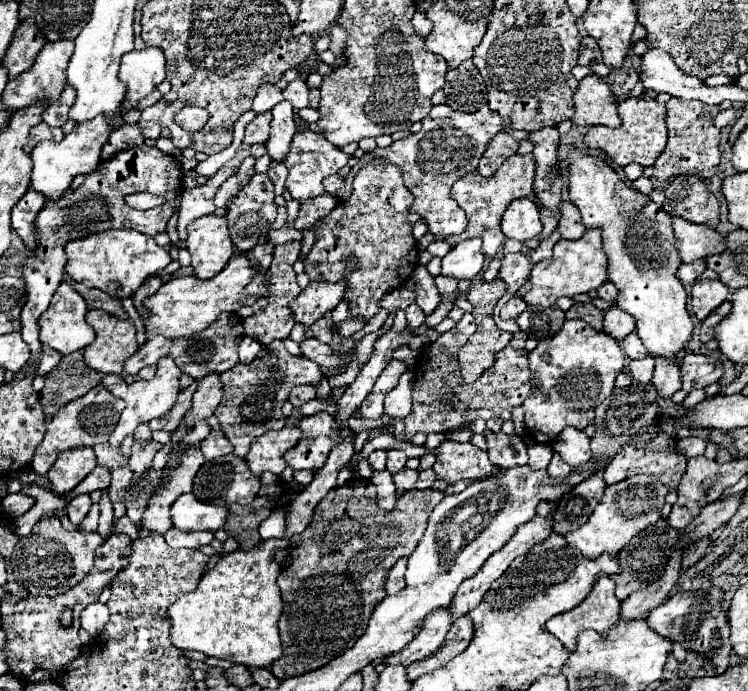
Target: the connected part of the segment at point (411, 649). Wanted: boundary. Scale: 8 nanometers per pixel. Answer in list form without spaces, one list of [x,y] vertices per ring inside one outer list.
[[[451,607],[435,609],[433,613],[429,613],[429,617],[425,617],[425,621],[421,623],[421,629],[415,633],[413,641],[409,645],[405,645],[405,649],[401,649],[399,653],[393,653],[385,659],[387,665],[399,665],[399,663],[411,665],[419,659],[433,655],[445,641],[453,621],[455,619],[451,615]]]

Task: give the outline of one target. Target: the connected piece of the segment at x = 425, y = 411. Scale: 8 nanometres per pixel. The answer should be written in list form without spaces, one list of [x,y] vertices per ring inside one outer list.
[[[465,313],[457,325],[439,335],[437,341],[427,343],[421,347],[417,365],[415,365],[415,383],[413,383],[413,409],[403,419],[405,421],[405,441],[411,441],[415,433],[447,433],[451,429],[467,427],[477,419],[499,419],[503,411],[513,411],[515,407],[523,405],[523,401],[531,393],[531,373],[527,363],[527,333],[517,331],[513,333],[511,343],[499,351],[495,365],[489,367],[475,383],[467,385],[463,381],[459,367],[457,367],[457,351],[462,347],[473,333],[477,325],[471,313]]]

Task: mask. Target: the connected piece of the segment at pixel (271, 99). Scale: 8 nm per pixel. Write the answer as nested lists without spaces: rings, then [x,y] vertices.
[[[263,83],[253,99],[253,111],[255,113],[265,113],[265,111],[271,111],[279,101],[283,99],[281,95],[281,89],[271,85],[271,83]]]

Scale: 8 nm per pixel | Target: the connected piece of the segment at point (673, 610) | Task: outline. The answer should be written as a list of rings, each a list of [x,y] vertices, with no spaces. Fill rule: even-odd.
[[[711,589],[707,593],[677,593],[663,601],[657,609],[651,611],[651,615],[645,619],[647,625],[657,631],[663,637],[671,637],[673,641],[687,641],[687,649],[699,651],[699,653],[711,653],[717,649],[717,661],[713,661],[717,673],[725,673],[729,667],[729,655],[731,655],[731,643],[729,643],[729,625],[727,625],[727,605],[729,595],[725,595],[721,589]]]

